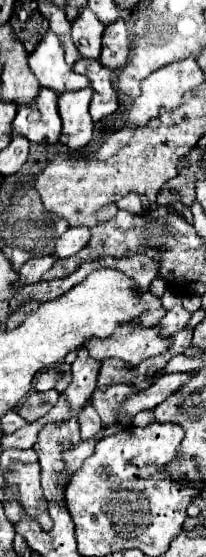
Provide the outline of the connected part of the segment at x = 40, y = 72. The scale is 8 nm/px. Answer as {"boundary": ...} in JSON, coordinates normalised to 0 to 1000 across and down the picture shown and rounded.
{"boundary":[[[252,56],[223,59],[175,92],[146,99],[146,124],[204,156],[252,160],[282,171],[437,153],[427,138],[359,131],[350,120],[311,110],[311,88]]]}

